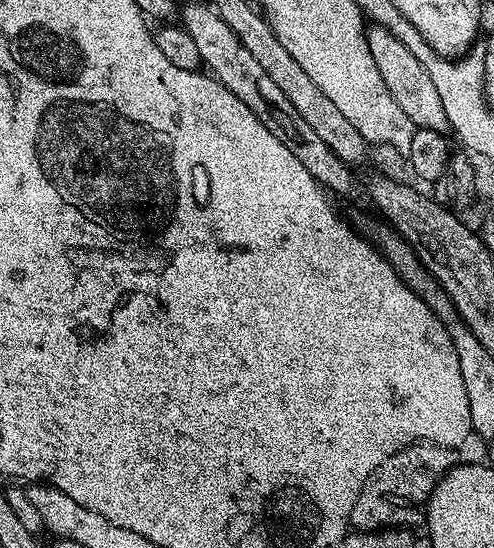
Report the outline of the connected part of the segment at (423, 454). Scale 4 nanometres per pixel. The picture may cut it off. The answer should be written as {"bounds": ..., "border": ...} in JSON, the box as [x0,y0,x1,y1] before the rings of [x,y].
{"bounds":[356,442,456,528],"border":[[[420,442],[413,446],[405,446],[397,450],[380,468],[370,474],[370,478],[362,485],[360,496],[356,496],[356,507],[378,506],[377,525],[382,528],[414,528],[424,518],[430,493],[434,490],[434,482],[418,482],[418,470],[451,470],[456,464],[455,451],[448,446],[435,446],[433,442]]]}

